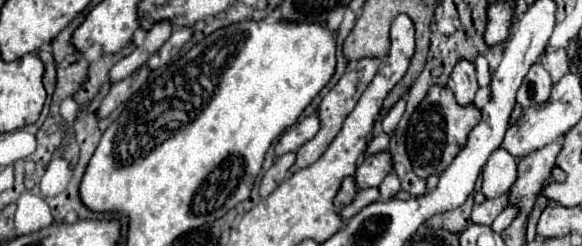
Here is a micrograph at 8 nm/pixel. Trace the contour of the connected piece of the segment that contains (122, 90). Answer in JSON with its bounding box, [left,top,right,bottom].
[97,66,149,118]

